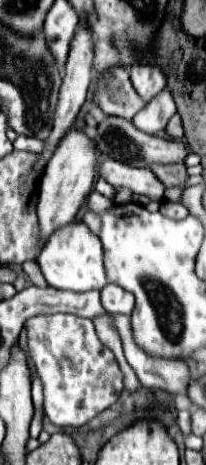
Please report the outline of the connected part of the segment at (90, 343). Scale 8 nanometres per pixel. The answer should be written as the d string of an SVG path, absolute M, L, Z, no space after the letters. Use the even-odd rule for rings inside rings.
M36 315L28 319L28 353L32 359L32 367L42 379L44 385L44 413L58 427L82 427L100 411L114 405L124 389L124 375L118 367L114 353L100 343L94 331L94 323L90 319L82 319L76 315Z

